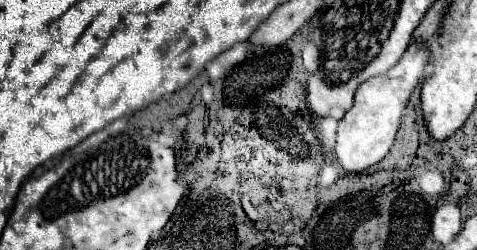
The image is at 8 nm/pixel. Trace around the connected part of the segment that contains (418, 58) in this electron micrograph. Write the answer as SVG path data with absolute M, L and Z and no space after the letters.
M410 44L400 62L390 68L386 74L368 78L360 84L354 106L346 112L346 116L338 124L338 138L336 138L336 160L348 174L360 174L366 168L378 164L394 144L396 130L400 126L400 116L406 100L410 98L412 90L420 82L420 76L426 68L428 60L428 46Z

